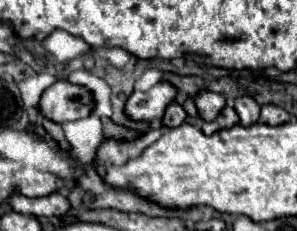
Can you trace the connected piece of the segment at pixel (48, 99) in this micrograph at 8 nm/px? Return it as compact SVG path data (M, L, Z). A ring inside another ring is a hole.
M57 80L49 86L39 100L39 112L57 124L87 118L93 110L93 98L89 90L75 86L67 80Z

